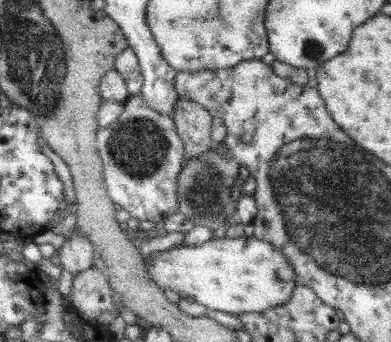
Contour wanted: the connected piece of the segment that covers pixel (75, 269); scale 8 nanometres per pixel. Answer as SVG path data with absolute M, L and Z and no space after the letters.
M75 233L60 250L62 266L74 275L95 265L95 244L85 233Z

